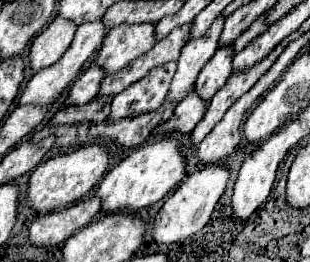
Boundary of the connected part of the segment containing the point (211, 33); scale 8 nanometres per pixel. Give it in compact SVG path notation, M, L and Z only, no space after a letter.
M217 16L217 20L211 24L211 28L205 32L205 36L195 38L187 42L181 50L181 56L177 60L177 74L171 82L171 90L167 94L169 102L181 102L183 96L187 96L193 90L193 82L205 62L215 54L219 46L219 36L223 30L223 16Z

